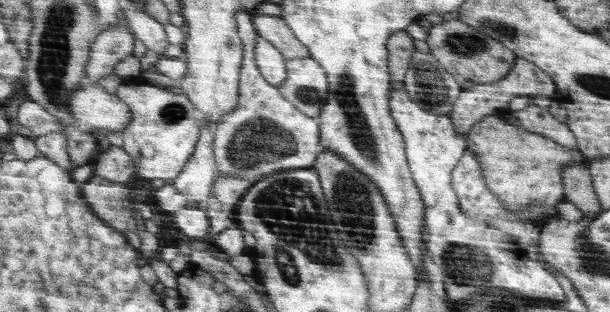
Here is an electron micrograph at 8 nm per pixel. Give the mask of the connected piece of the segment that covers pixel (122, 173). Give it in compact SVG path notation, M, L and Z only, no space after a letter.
M115 145L100 155L99 160L95 163L94 174L107 178L110 182L128 183L133 180L133 176L138 172L138 168L133 156Z

